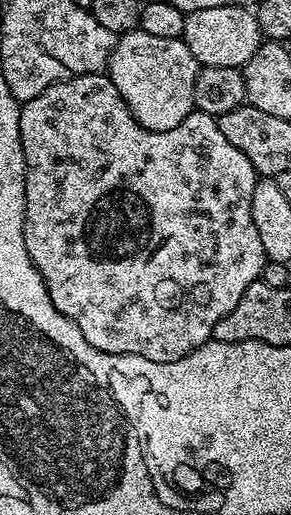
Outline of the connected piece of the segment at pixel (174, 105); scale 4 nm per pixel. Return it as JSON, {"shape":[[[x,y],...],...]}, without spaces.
{"shape":[[[135,26],[123,31],[117,37],[115,48],[108,61],[108,75],[116,86],[120,98],[130,107],[130,112],[137,118],[139,124],[149,132],[163,132],[180,126],[184,118],[188,118],[194,107],[194,83],[198,77],[200,65],[198,60],[188,50],[188,46],[180,38],[162,38],[156,34],[148,34],[141,26]]]}

